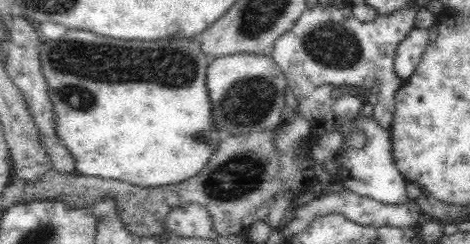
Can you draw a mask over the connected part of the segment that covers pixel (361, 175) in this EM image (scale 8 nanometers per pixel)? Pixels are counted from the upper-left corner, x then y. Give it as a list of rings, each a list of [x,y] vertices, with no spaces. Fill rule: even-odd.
[[[358,116],[339,122],[340,135],[342,135],[342,147],[334,155],[338,168],[346,170],[346,178],[341,182],[344,188],[356,192],[360,196],[367,196],[378,202],[388,204],[404,204],[409,196],[402,187],[404,177],[398,173],[392,157],[392,137],[390,131],[382,128],[373,116]],[[353,132],[364,133],[364,146],[349,148],[345,142],[353,135]]]

